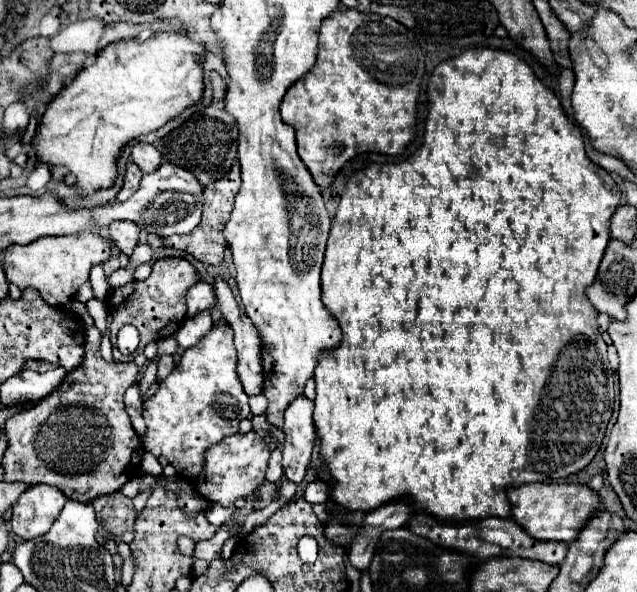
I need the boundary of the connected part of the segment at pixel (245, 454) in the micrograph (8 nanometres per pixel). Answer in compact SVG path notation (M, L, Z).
M256 432L226 436L226 440L220 440L218 444L206 450L202 472L194 478L194 490L202 494L206 500L212 500L220 506L234 506L236 498L246 498L264 484L268 458L270 448Z

